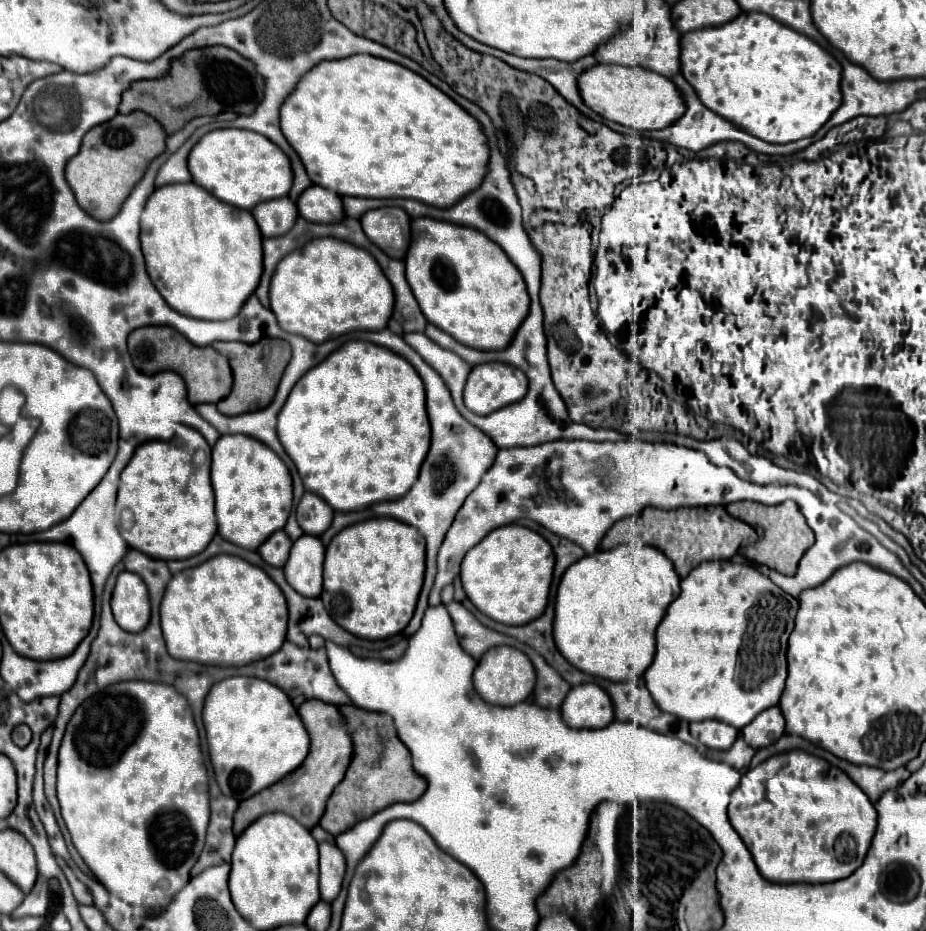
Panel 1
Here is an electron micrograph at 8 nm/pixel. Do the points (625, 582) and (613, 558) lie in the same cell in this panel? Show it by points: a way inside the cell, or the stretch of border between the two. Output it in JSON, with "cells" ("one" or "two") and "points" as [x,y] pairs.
{"cells":"one","points":[[617,570]]}

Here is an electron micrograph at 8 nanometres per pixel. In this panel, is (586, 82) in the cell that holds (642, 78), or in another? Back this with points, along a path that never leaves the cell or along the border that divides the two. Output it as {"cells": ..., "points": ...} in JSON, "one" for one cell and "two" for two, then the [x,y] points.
{"cells":"one","points":[[626,101]]}

